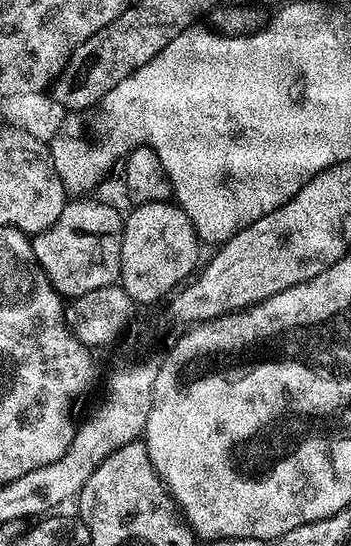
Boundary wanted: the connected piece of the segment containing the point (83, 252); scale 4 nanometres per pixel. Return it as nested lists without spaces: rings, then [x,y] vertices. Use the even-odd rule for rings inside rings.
[[[74,197],[67,202],[54,224],[33,236],[36,261],[44,269],[48,281],[67,300],[79,299],[84,294],[96,293],[105,287],[115,286],[122,273],[122,225],[123,212],[118,212],[110,203],[101,203],[94,197]]]

